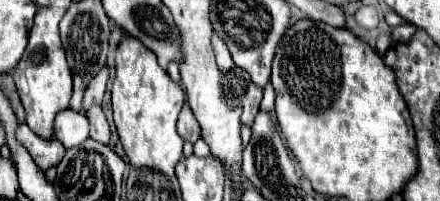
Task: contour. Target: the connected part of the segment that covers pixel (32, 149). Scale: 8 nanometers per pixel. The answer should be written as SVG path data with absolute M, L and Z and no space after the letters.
M20 124L16 130L18 142L30 152L32 160L40 170L48 170L56 166L64 158L64 146L58 140L44 140L38 134L34 134L26 124Z

